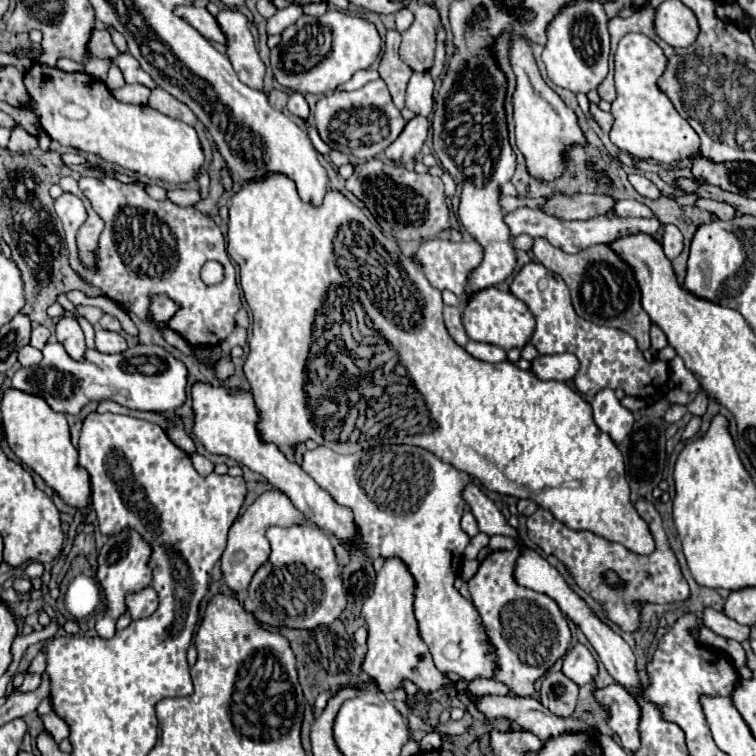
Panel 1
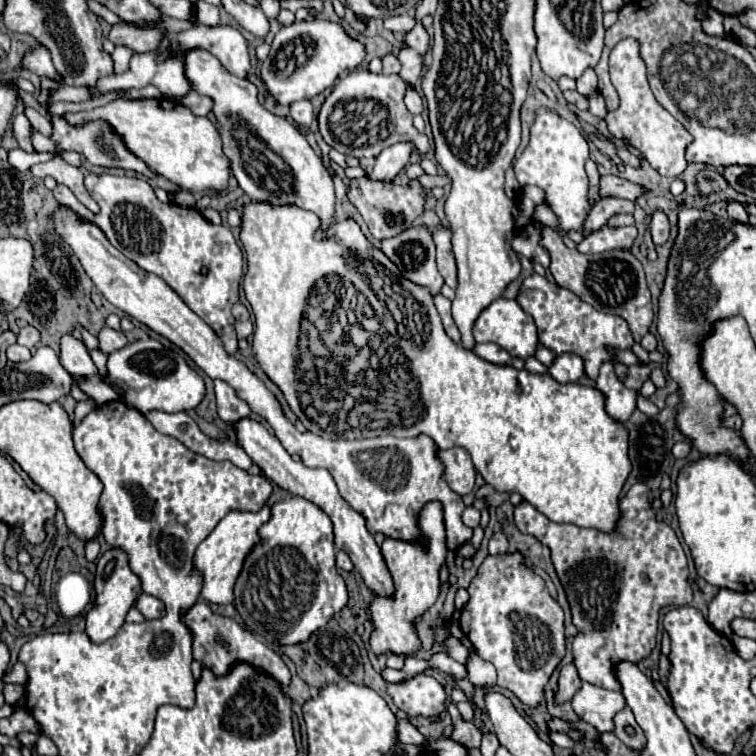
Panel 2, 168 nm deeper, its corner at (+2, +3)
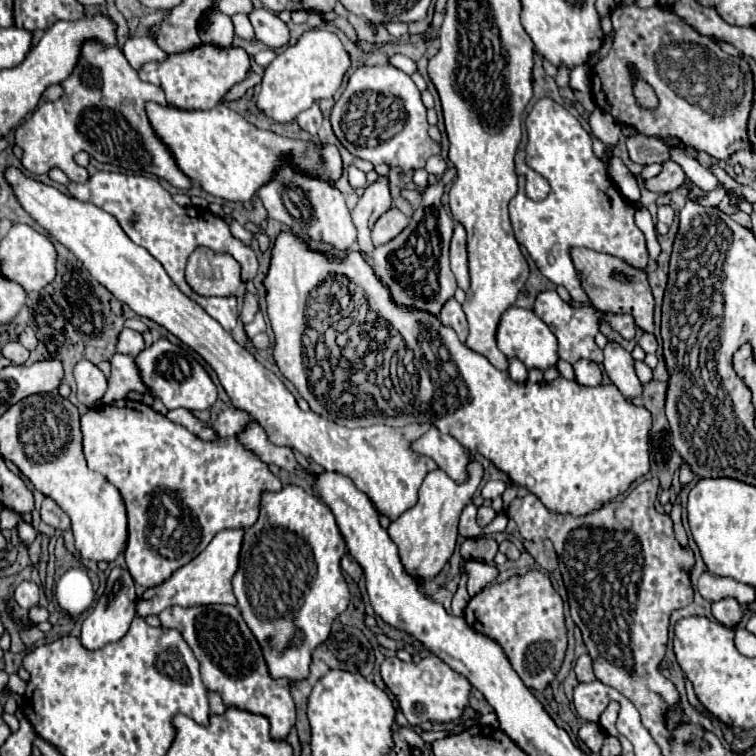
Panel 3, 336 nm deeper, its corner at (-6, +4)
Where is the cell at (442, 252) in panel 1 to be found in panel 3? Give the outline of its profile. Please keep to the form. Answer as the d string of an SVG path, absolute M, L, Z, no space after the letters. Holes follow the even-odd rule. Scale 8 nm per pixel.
M456 223L452 243L450 243L450 265L452 273L458 281L458 287L468 291L470 287L470 277L468 277L468 251L466 251L466 229Z

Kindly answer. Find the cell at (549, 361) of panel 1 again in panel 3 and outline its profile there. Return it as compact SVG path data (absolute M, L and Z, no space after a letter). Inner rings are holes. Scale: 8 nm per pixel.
M578 361L574 365L574 371L576 371L576 381L580 385L586 385L586 387L596 387L602 383L602 371L600 371L600 365L594 363L594 361Z

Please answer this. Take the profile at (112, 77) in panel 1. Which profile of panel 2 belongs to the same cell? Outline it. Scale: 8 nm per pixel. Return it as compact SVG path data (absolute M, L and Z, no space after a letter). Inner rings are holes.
M118 46L114 52L112 52L112 60L114 60L114 74L122 74L126 68L128 68L128 60L134 52L130 48L124 48L124 46Z

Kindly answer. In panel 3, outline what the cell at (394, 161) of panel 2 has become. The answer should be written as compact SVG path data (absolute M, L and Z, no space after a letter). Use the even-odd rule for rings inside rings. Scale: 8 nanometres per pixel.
M382 177L380 181L366 187L364 195L360 197L358 205L352 211L352 221L358 229L358 245L366 259L370 259L374 251L374 245L370 241L370 231L378 221L378 217L390 209L390 203L392 197L388 189L388 177Z

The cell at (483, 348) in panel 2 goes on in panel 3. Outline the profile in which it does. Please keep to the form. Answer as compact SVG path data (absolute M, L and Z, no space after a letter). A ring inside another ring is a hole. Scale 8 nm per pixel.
M508 359L510 361L510 369L508 369L508 375L514 379L514 381L526 381L528 379L528 369L522 361L518 359Z

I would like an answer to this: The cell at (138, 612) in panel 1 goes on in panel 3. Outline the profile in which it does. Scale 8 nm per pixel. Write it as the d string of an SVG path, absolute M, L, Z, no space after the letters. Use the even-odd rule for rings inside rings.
M208 605L208 621L204 623L204 639L198 639L198 617L200 607L170 607L160 613L160 621L164 629L178 629L194 651L200 663L200 675L208 691L216 691L222 697L226 707L236 707L248 713L258 713L270 721L270 737L274 741L286 739L288 731L294 725L296 709L290 695L290 685L280 679L272 679L268 675L262 649L254 635L250 633L248 625L244 623L238 607L232 605Z

